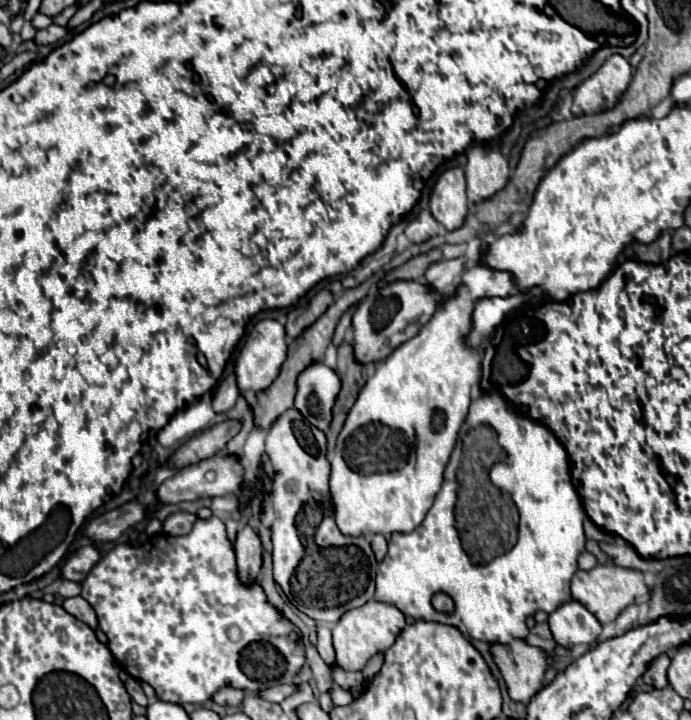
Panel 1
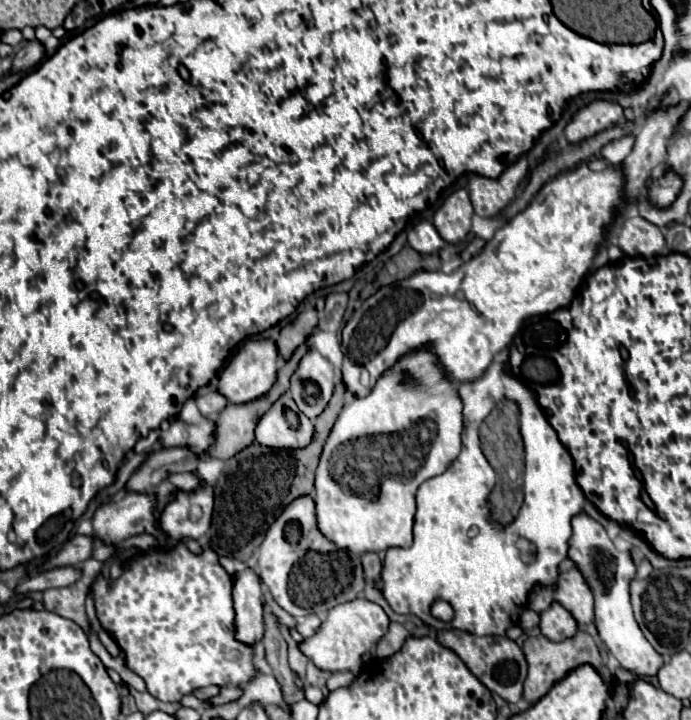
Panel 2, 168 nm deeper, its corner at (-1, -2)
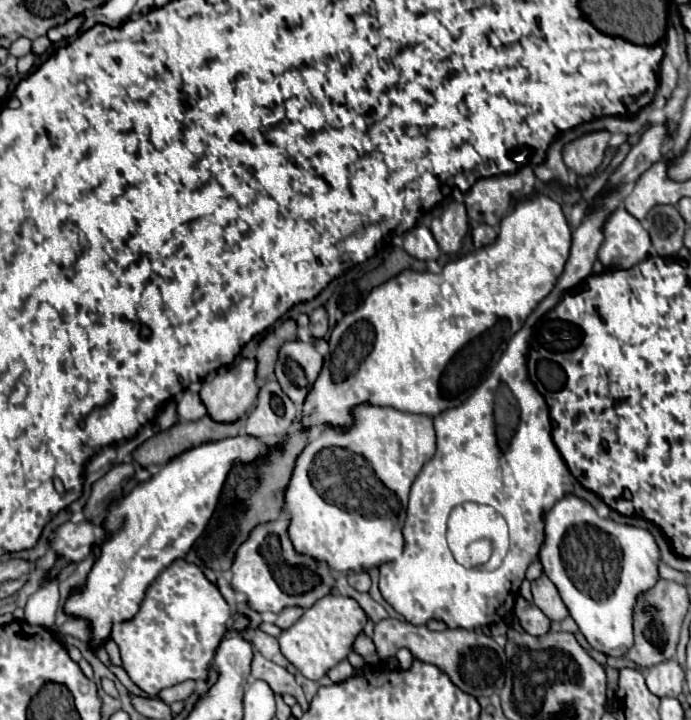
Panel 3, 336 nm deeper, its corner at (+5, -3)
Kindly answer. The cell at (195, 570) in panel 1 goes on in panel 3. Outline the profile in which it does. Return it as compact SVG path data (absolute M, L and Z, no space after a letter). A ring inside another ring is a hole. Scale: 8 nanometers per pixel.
M177 559L155 579L155 583L151 583L139 613L131 621L113 625L111 637L119 645L123 669L127 671L131 681L141 691L157 695L161 689L187 679L201 679L201 681L207 679L207 669L217 651L217 639L223 639L229 621L231 621L231 609L221 597L219 589L211 581L207 581L207 577L201 573L199 567L187 563L185 559Z

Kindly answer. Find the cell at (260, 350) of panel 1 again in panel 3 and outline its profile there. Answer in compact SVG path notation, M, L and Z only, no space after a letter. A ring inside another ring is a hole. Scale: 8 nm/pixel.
M241 359L235 365L227 369L227 373L217 373L203 381L203 387L199 391L201 403L207 409L207 415L217 423L235 423L239 419L245 419L245 415L255 407L257 399L257 385L255 385L255 359Z

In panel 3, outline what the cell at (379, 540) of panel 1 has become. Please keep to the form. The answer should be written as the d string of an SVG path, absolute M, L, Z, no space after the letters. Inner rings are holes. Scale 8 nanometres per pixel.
M347 573L347 581L357 591L369 591L371 587L371 579L367 573Z

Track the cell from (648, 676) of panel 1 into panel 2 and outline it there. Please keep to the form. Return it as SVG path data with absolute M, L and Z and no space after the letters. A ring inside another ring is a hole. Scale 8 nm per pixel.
M579 514L573 518L573 538L569 540L569 558L579 566L595 594L595 624L601 640L607 644L609 652L619 660L619 664L637 674L639 678L657 676L663 666L663 656L647 642L641 628L637 626L629 602L629 580L635 576L635 564L629 552L615 548L611 538L605 534L605 528L589 518Z

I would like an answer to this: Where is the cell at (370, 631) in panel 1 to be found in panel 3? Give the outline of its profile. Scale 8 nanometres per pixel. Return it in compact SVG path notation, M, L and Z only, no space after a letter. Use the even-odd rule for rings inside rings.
M325 595L313 607L305 609L305 613L295 625L283 629L277 641L285 659L291 665L295 665L303 677L321 679L323 675L327 675L331 667L335 667L349 655L351 643L355 635L363 631L365 623L367 623L365 611L357 605L357 601L343 595Z

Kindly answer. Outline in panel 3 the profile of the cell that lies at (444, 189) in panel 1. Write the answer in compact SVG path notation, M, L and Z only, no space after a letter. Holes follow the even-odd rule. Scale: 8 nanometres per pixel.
M456 201L450 202L449 207L440 216L435 217L430 225L435 241L445 253L457 253L461 249L467 229L469 229L469 217L465 205Z

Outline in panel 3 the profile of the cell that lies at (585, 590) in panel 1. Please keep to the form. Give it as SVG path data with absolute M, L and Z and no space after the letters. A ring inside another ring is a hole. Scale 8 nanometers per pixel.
M541 575L531 583L531 593L533 593L533 603L551 619L551 621L563 621L569 617L567 607L563 607L563 601L559 599L559 593L555 591L555 585Z

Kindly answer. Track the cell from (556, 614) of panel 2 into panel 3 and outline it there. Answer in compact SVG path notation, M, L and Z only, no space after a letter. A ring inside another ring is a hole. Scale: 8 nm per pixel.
M521 595L515 601L515 617L519 619L521 627L529 635L545 635L549 631L549 625L551 625L551 621L539 611L539 607L525 601Z

